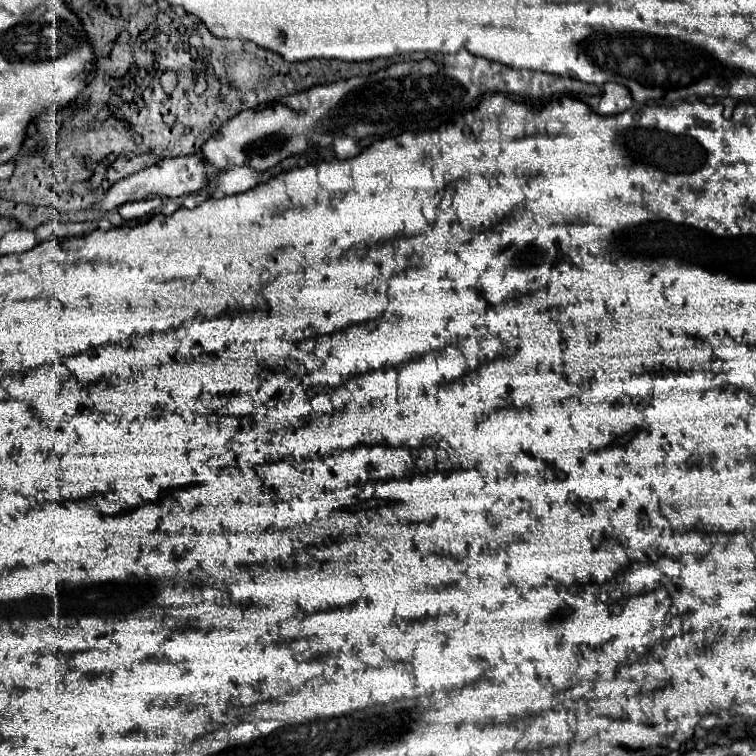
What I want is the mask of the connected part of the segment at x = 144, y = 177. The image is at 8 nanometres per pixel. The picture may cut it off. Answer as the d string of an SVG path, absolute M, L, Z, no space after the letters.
M186 155L186 157L176 157L176 159L164 159L160 161L160 165L148 167L144 171L138 171L130 177L124 177L120 181L116 181L96 203L92 203L88 209L92 211L112 211L118 209L120 205L128 203L128 201L142 201L146 197L180 197L180 195L188 195L198 191L204 181L204 167L206 163L202 161L202 157L198 155Z

